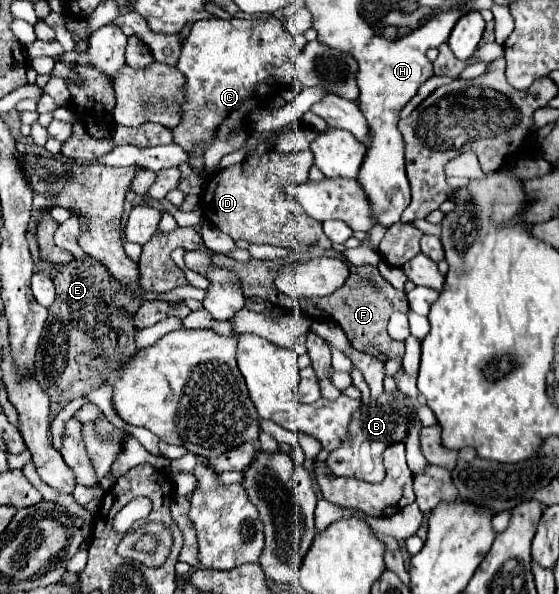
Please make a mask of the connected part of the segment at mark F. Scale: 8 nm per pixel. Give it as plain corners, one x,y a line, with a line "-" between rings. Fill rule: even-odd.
348,264
348,268
350,268
350,276
346,280
346,286
342,286
340,290
336,290
334,294
330,294
326,298
320,298
320,314
324,318
338,322
344,328
344,332
348,334
348,338
356,350
372,354
380,362
386,362
394,356
402,356
404,342
392,340
386,332
386,326
388,326
388,318
394,310
408,312
406,294
402,290
392,288
392,284
380,276
376,266
368,266
368,264
360,266
360,272
358,272
358,266
-
366,278
372,278
374,282
378,282
378,290
374,290
374,286
366,284

